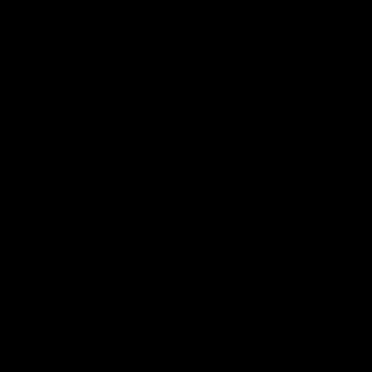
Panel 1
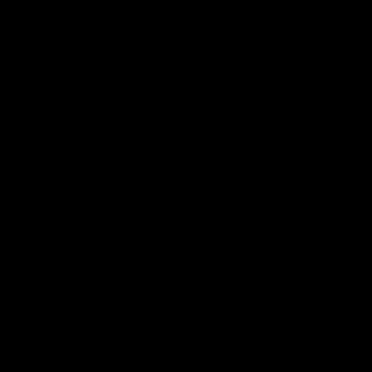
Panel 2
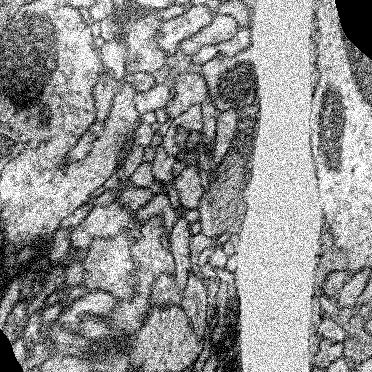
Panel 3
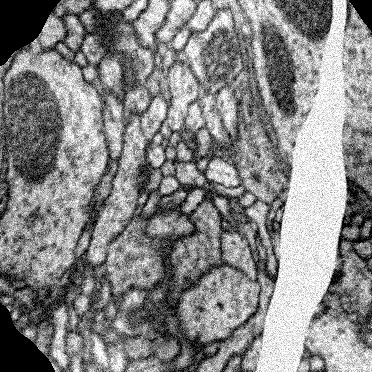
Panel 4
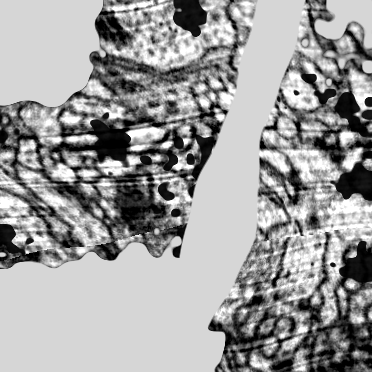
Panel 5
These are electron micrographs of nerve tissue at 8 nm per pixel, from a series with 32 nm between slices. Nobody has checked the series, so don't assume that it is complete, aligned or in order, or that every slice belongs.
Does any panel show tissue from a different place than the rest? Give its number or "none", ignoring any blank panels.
none

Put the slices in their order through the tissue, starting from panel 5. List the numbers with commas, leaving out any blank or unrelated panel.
5, 4, 3

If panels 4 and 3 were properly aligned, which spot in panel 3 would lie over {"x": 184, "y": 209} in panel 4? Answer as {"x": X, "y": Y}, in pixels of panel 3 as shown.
{"x": 138, "y": 215}

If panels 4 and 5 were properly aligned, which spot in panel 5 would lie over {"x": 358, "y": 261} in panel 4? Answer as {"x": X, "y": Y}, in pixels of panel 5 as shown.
{"x": 292, "y": 143}

